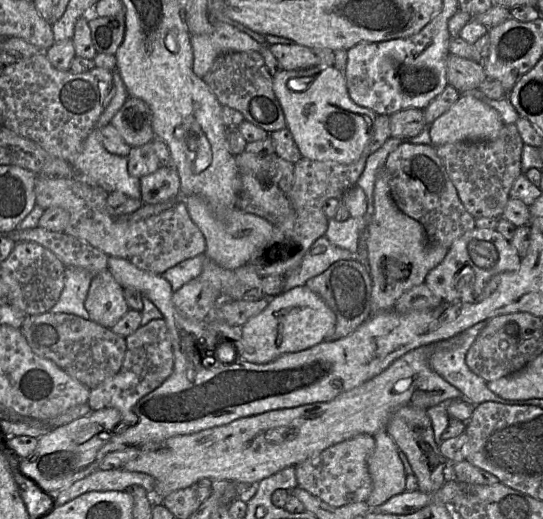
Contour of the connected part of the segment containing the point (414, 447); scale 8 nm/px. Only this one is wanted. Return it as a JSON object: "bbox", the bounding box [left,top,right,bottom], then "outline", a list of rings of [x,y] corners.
{"bbox":[386,406,446,494],"outline":[[[400,406],[391,415],[386,431],[394,440],[399,452],[405,455],[418,482],[418,490],[426,494],[435,494],[444,484],[443,470],[446,458],[436,444],[432,423],[426,410],[413,406]]]}

